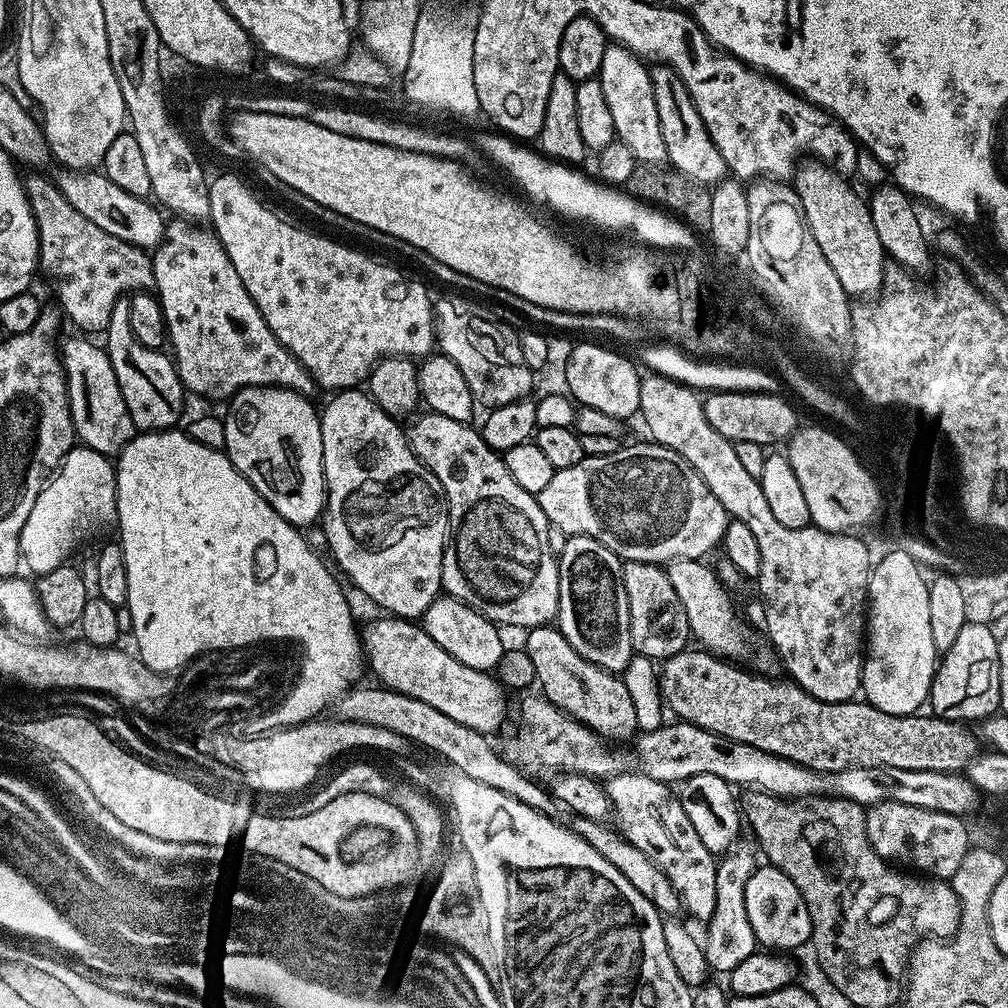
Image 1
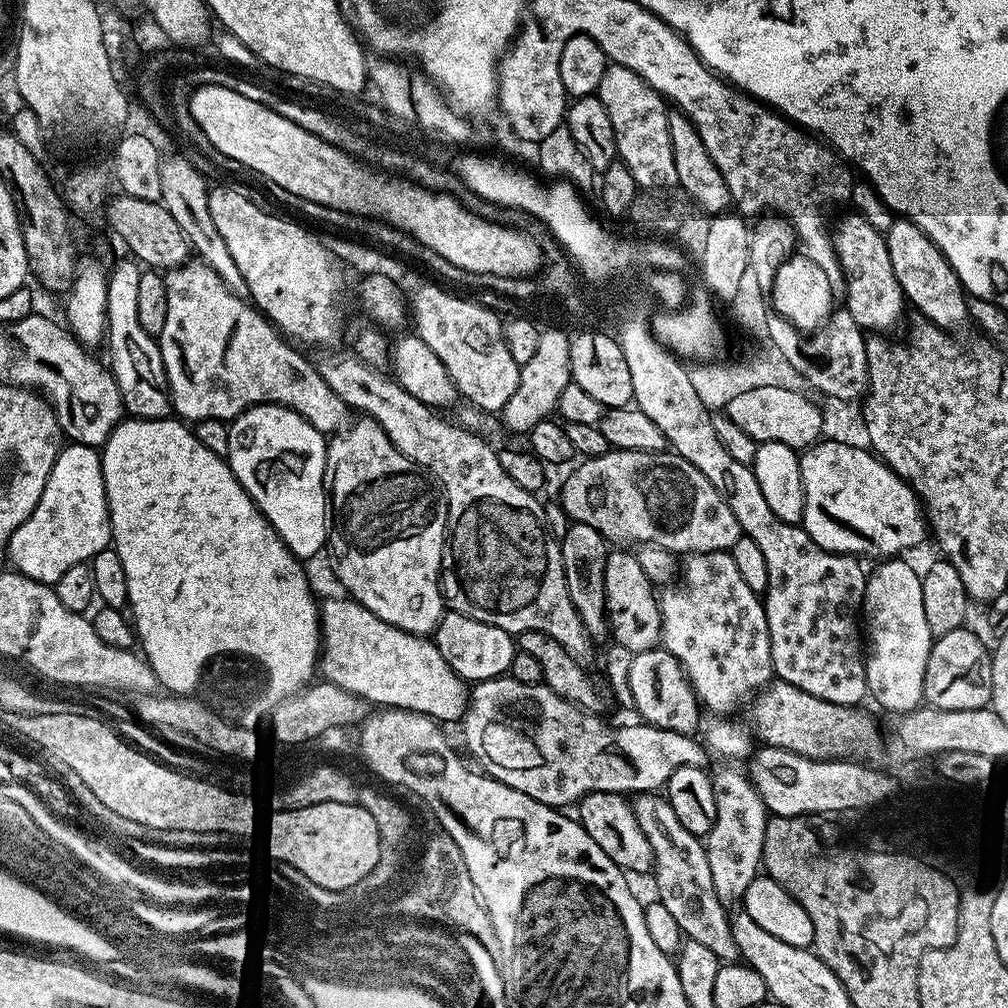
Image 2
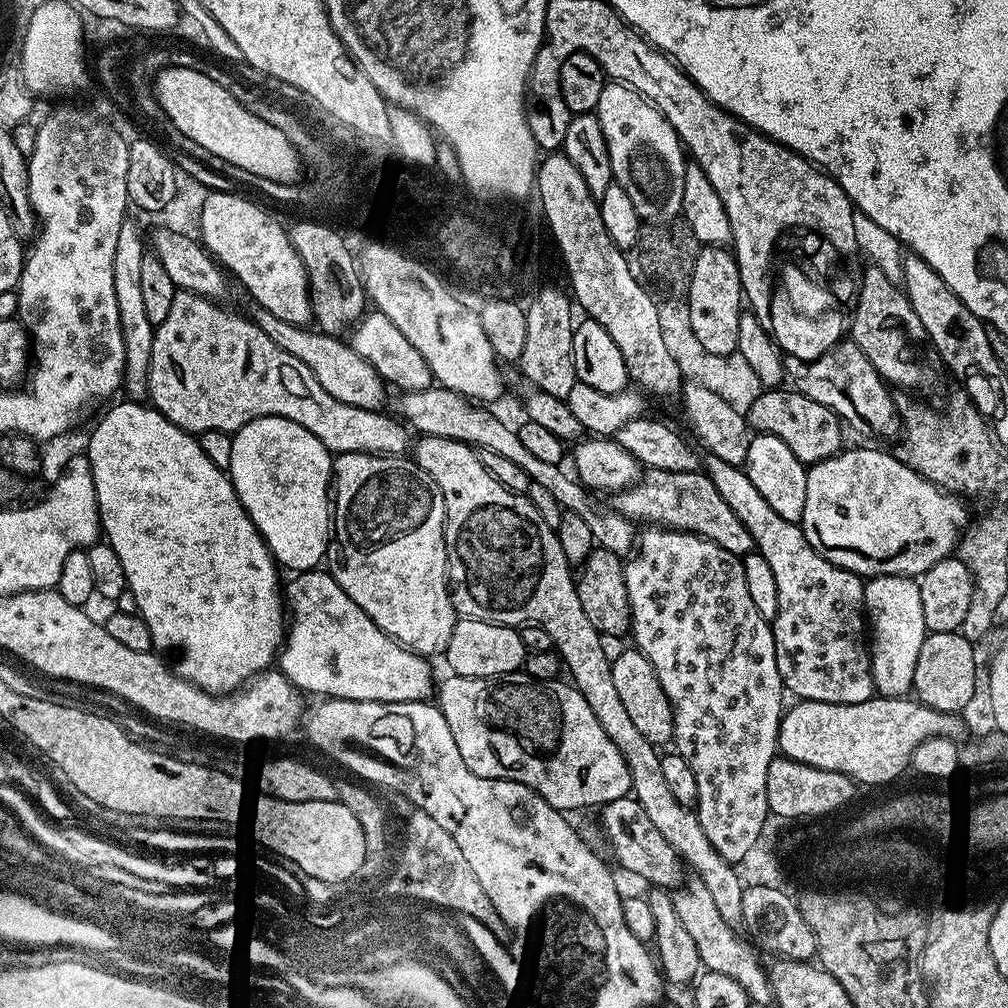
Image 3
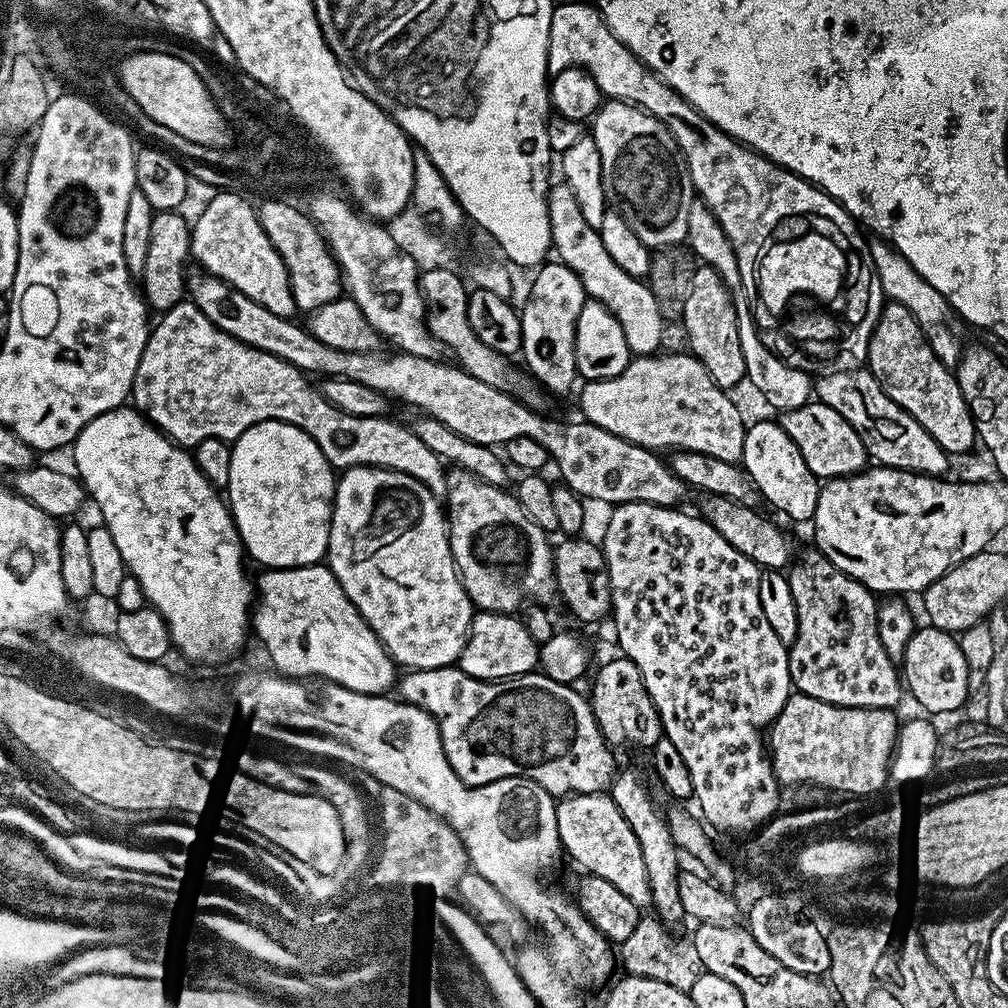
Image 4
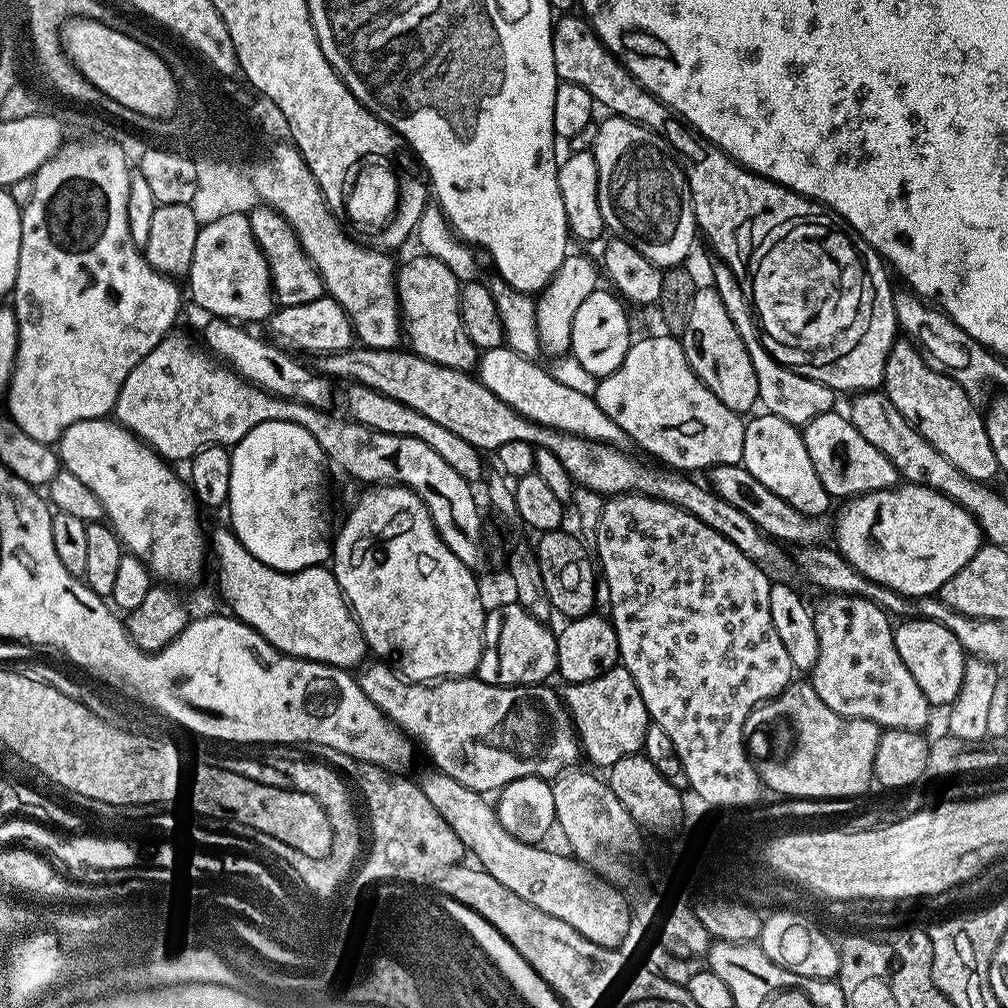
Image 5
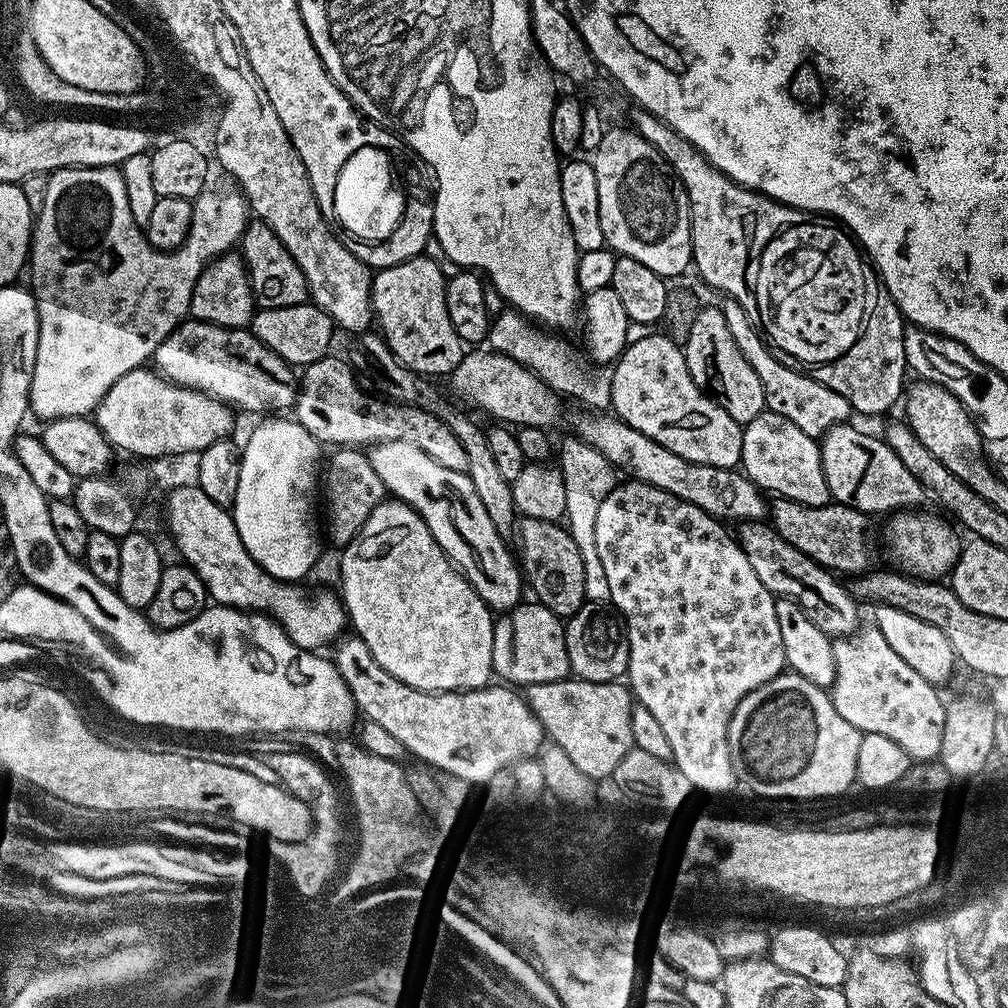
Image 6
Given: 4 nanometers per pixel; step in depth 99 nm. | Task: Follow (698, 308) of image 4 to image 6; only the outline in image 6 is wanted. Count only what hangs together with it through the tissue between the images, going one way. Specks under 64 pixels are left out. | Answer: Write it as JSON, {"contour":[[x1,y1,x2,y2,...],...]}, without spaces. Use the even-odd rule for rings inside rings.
{"contour":[[701,307,697,311,690,338,686,338,682,347,690,378,694,378,701,390,722,406,734,422,746,425,765,411,762,382,758,374,754,374,754,366,750,366,742,350,738,350,738,342,734,342,734,334,730,334,730,326,726,326,726,318,719,307]]}

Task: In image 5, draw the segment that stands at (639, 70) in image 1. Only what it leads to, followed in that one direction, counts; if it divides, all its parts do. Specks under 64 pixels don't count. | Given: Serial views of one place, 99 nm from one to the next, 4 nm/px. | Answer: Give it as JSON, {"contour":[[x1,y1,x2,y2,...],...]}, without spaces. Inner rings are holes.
{"contour":[[613,114,601,122,600,129,595,129,590,151,598,166,598,210,602,210,605,229,613,237,630,242,630,246,646,254,661,270,683,265,692,252,692,243,698,240,698,229,688,175,673,147,644,124]]}

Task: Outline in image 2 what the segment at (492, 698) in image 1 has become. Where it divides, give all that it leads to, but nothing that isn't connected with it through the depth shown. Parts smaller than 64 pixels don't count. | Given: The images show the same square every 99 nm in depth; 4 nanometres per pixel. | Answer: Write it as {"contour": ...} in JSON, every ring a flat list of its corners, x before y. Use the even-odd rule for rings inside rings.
{"contour":[[340,596,320,604,322,647,318,668,322,676,324,672,323,679,329,684,341,684,372,706,421,712,438,722,463,721,470,699,469,685,450,670,435,642,382,622,378,614,366,610,357,600]]}

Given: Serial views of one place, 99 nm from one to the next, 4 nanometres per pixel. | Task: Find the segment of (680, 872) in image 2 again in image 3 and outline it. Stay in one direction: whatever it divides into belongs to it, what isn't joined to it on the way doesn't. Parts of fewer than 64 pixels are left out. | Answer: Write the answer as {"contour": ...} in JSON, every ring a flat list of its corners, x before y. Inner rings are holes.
{"contour":[[699,882,691,884,679,889,672,896,672,901,678,910,678,918,682,918,682,926,686,926,690,938,694,938,694,944,698,946,701,965,707,971,726,974,734,978,734,982,738,982,738,986,746,990,748,999,753,1005,768,1003,771,1005,774,993,770,972,766,964,764,968,759,954,752,949,753,941,743,940,739,936,741,933,731,928,722,918,722,914,718,914,718,906,714,906,714,898,710,896,710,890,704,884]]}

